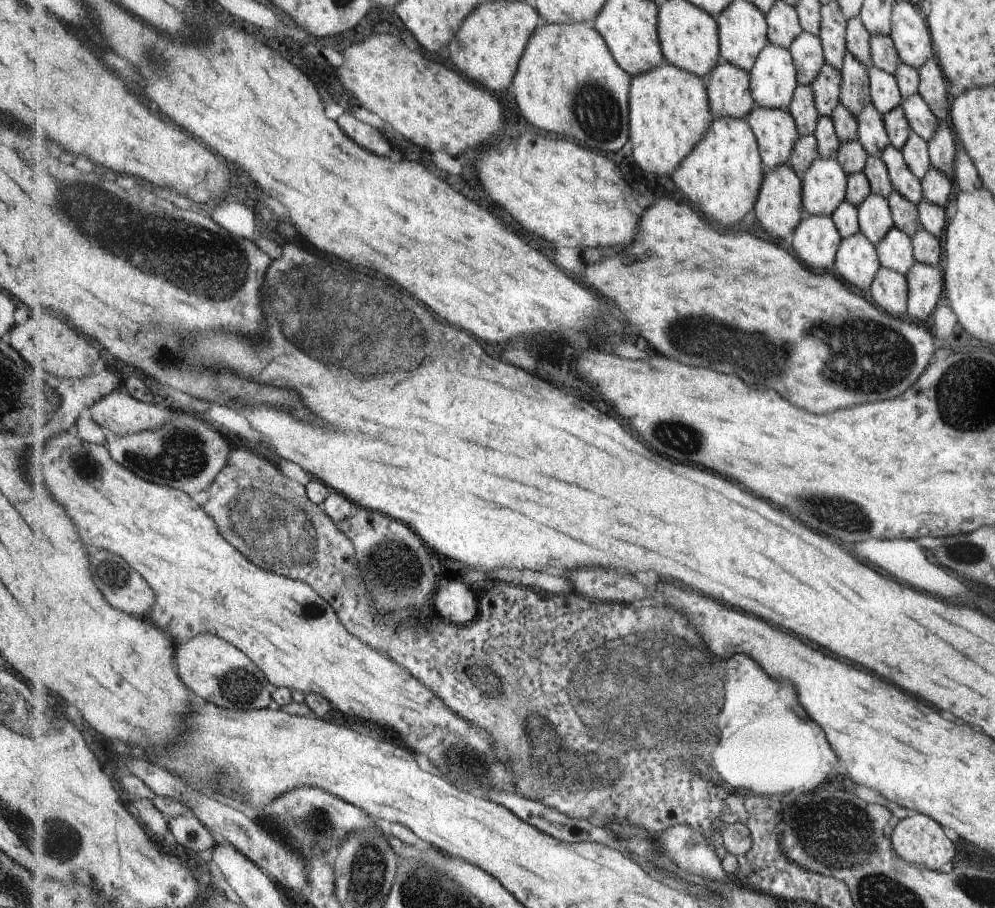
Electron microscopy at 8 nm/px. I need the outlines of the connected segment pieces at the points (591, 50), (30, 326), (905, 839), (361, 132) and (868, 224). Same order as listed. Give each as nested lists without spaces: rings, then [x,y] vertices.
[[[541,23],[529,41],[513,81],[523,116],[537,128],[555,132],[605,154],[630,141],[633,77],[616,61],[605,37],[591,23]]]
[[[35,312],[29,314],[27,320],[19,326],[13,326],[9,334],[9,344],[19,356],[29,364],[29,368],[43,370],[49,368],[49,372],[61,376],[61,379],[70,379],[74,384],[80,378],[94,374],[95,364],[101,360],[99,350],[83,336],[77,334],[65,320],[53,316],[53,312]]]
[[[911,812],[907,817],[902,818],[894,827],[891,834],[892,848],[897,854],[913,864],[925,865],[928,869],[939,870],[943,864],[951,862],[955,856],[951,839],[947,838],[941,830],[937,821],[933,822],[932,817],[921,813]]]
[[[351,114],[341,116],[341,118],[339,118],[339,124],[341,124],[341,126],[345,128],[345,132],[349,132],[349,136],[353,136],[353,140],[357,140],[357,144],[361,144],[363,148],[369,148],[371,152],[377,152],[379,156],[389,156],[389,154],[391,154],[391,150],[393,150],[391,144],[385,140],[385,136],[383,136],[377,128],[361,122],[359,118],[355,118],[355,116],[351,116]]]
[[[873,193],[858,208],[861,232],[877,244],[893,226],[892,213],[885,197]]]

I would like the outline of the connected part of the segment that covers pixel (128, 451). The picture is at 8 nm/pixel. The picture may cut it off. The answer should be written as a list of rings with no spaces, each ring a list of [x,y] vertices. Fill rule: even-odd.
[[[183,412],[155,431],[119,436],[106,430],[106,435],[105,446],[119,464],[149,482],[173,487],[190,495],[211,488],[228,463],[231,452],[229,442],[217,430],[213,430],[205,420]]]

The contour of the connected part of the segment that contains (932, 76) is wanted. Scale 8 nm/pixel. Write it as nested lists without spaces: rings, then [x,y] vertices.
[[[935,58],[927,59],[918,70],[918,95],[925,101],[929,110],[939,122],[947,118],[947,96],[945,96],[945,80],[941,76]]]

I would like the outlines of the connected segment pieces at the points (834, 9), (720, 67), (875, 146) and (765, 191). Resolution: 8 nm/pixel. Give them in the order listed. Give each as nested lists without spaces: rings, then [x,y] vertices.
[[[837,1],[830,2],[822,8],[822,31],[820,34],[826,62],[835,68],[844,67],[844,58],[848,54],[848,19]]]
[[[721,59],[706,80],[715,118],[747,120],[757,107],[752,95],[751,76],[745,69]]]
[[[873,102],[869,103],[858,118],[858,140],[865,147],[871,157],[879,159],[890,140],[884,128],[883,116]]]
[[[790,164],[766,170],[760,198],[754,208],[757,222],[775,238],[793,235],[807,214],[804,210],[804,184],[799,173]]]

